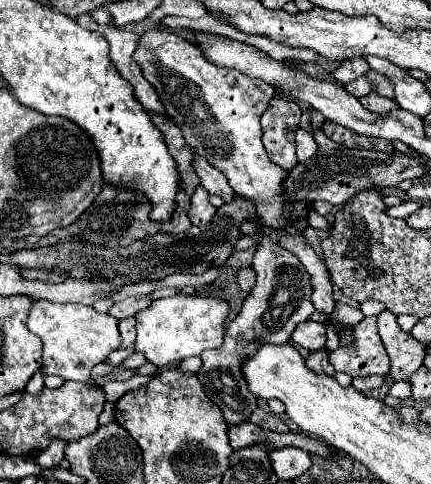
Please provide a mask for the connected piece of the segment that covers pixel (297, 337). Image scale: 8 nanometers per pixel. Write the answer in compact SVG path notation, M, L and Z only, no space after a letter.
M313 320L303 322L303 326L297 326L295 332L291 334L291 342L299 344L305 350L319 350L325 346L325 326Z

